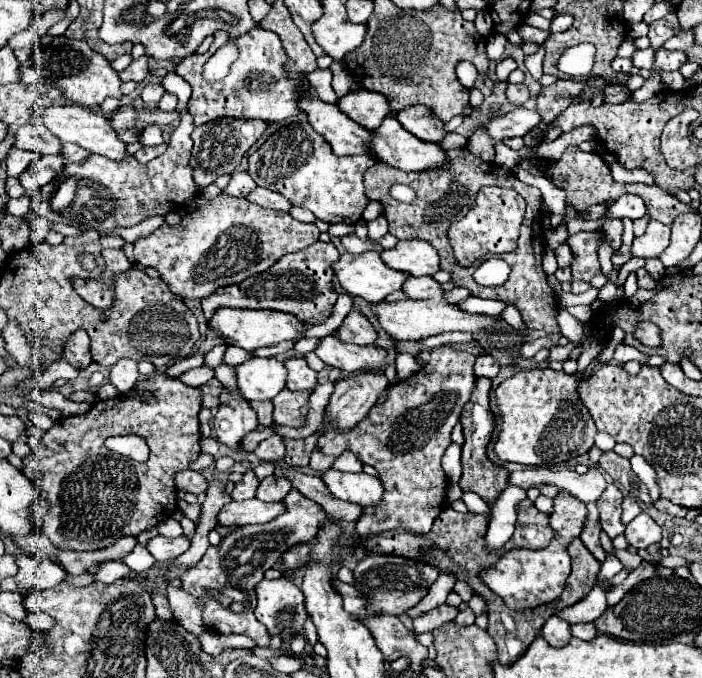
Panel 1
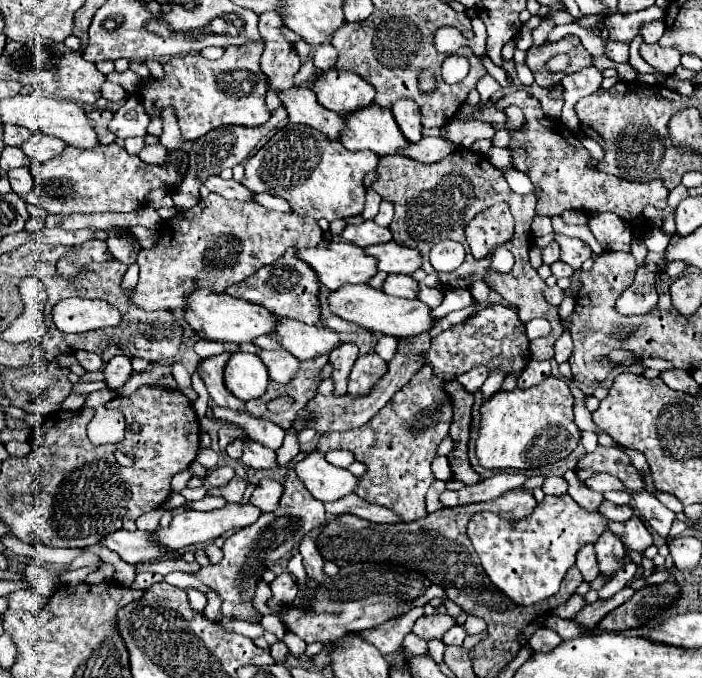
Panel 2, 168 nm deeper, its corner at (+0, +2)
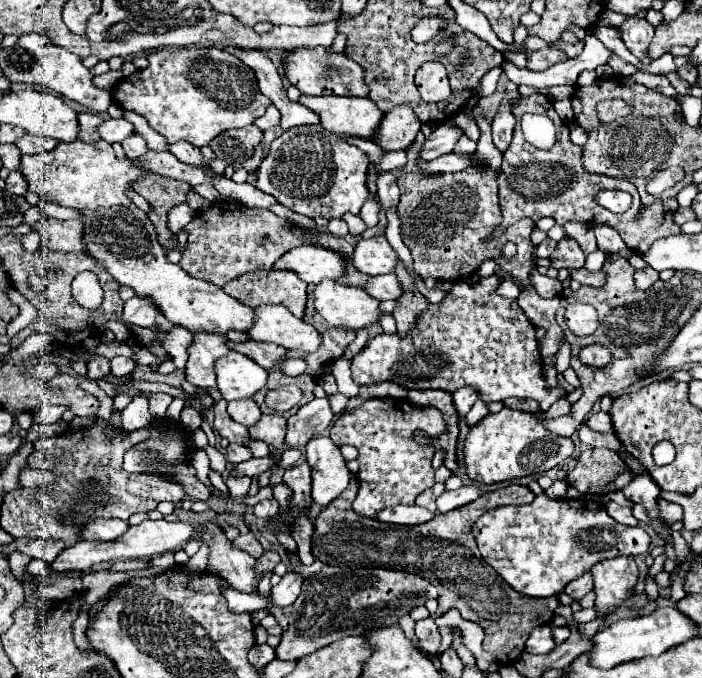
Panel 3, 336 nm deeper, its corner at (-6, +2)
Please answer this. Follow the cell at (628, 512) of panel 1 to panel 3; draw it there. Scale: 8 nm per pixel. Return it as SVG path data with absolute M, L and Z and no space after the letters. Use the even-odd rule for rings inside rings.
M607 502L607 512L611 514L611 518L615 518L619 524L625 524L625 526L637 526L637 518L631 514L631 508L625 508L625 506L619 506L615 502Z

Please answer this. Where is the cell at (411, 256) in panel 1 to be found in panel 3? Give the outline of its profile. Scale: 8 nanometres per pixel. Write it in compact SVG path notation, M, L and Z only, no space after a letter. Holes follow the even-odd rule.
M379 234L369 240L365 240L365 238L359 240L359 244L355 246L355 252L351 256L351 262L359 272L369 274L369 276L389 274L395 270L397 254L389 246L385 236Z

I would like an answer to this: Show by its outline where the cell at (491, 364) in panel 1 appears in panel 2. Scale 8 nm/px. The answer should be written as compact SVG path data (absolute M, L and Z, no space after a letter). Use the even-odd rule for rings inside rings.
M477 366L477 368L471 368L469 372L461 374L461 376L457 378L457 382L461 382L463 388L469 390L469 392L477 392L477 390L483 386L483 382L487 380L487 376L489 376L489 370Z

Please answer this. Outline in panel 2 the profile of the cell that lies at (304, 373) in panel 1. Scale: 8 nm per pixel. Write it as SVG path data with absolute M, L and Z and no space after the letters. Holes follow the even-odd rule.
M261 350L259 356L269 370L269 378L277 384L289 384L295 378L295 374L299 372L301 362L285 350L271 350L271 352Z

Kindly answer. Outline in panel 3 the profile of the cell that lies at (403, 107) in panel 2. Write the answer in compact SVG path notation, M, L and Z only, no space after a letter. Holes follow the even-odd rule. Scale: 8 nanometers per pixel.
M395 106L383 116L383 124L379 124L379 136L375 136L375 144L387 152L407 150L415 140L421 122L415 118L409 106Z

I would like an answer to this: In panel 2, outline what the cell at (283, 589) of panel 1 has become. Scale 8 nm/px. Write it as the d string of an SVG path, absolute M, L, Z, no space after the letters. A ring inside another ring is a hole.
M279 574L269 586L271 586L271 592L273 592L273 596L269 598L271 612L279 614L283 608L293 606L299 590L297 590L297 584L295 584L291 574Z

